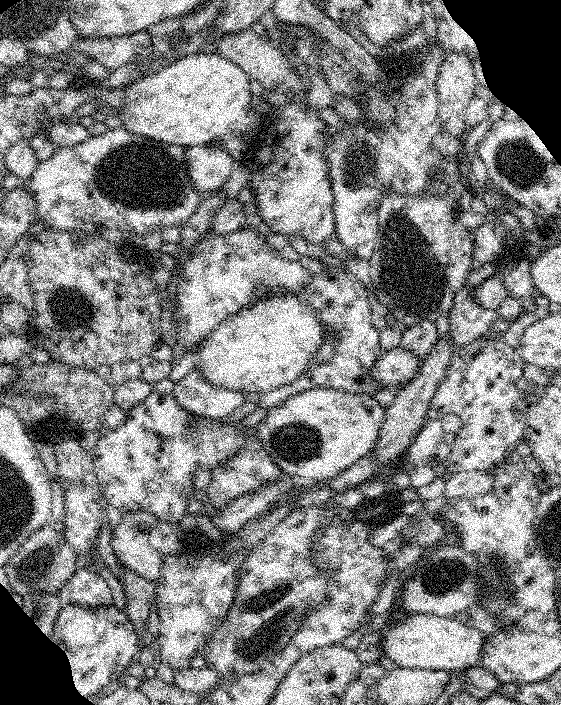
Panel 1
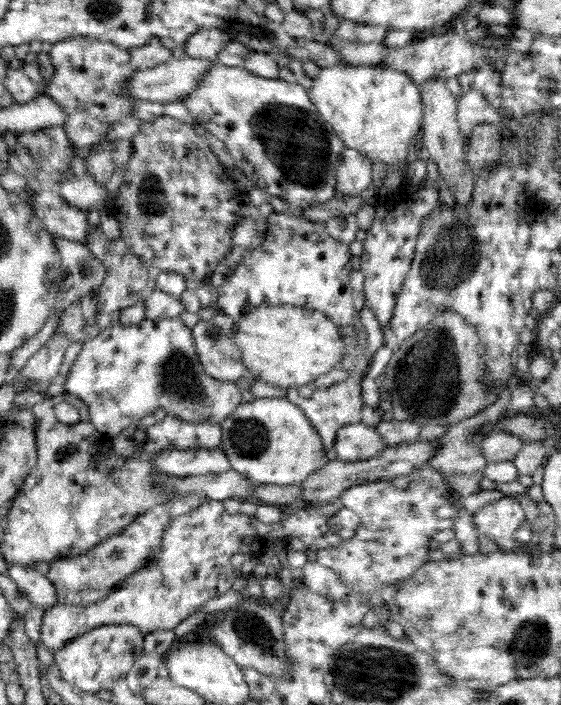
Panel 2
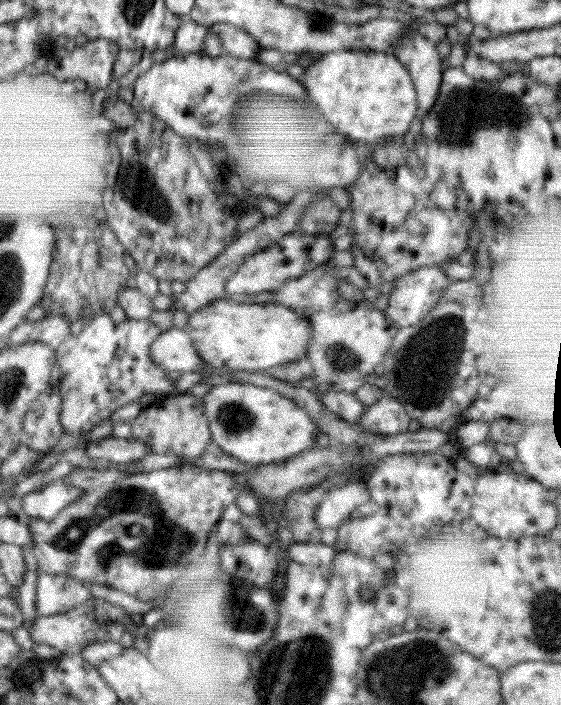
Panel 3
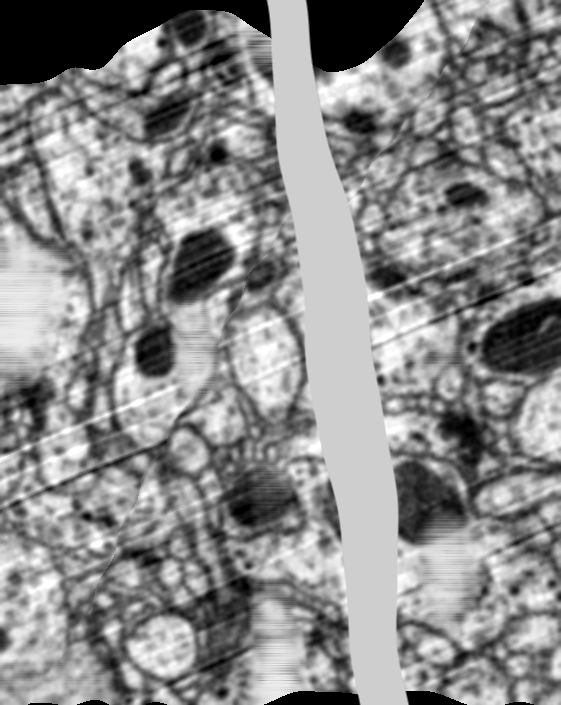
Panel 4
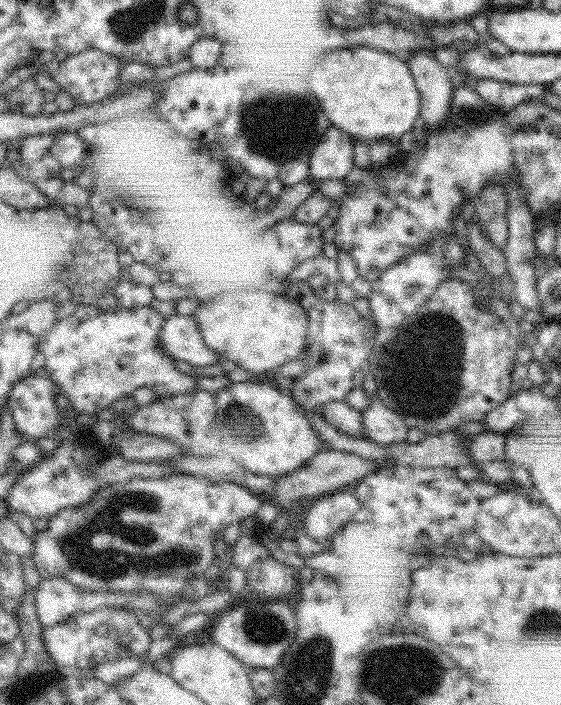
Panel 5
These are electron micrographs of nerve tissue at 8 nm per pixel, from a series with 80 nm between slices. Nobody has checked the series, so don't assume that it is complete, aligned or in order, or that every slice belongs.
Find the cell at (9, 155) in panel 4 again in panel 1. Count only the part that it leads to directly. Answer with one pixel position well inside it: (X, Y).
(205, 681)

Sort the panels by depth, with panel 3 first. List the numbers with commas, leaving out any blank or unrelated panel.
3, 5, 1, 2, 4

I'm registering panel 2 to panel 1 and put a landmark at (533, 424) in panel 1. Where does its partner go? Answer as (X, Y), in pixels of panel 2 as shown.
(415, 575)

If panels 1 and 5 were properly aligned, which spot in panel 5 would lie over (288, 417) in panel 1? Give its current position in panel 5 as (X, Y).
(253, 400)

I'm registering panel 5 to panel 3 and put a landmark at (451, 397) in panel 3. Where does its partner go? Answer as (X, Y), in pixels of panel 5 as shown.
(451, 406)

